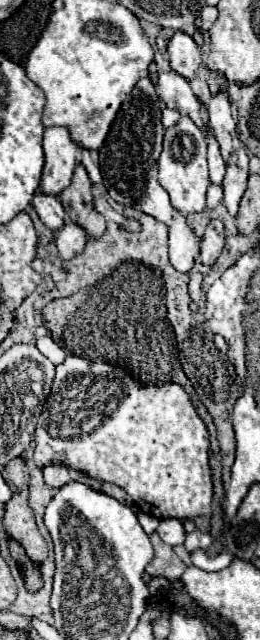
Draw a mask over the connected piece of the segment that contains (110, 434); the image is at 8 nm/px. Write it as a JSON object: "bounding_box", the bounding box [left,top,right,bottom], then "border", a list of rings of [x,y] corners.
{"bounding_box":[34,354,214,520],"border":[[[66,354],[64,362],[56,366],[56,378],[36,422],[34,440],[34,462],[38,468],[48,464],[64,464],[72,470],[88,474],[90,478],[116,484],[126,490],[134,504],[146,514],[178,520],[212,514],[214,490],[208,464],[208,430],[190,396],[176,382],[146,386],[124,372],[124,368],[116,368],[114,364],[100,360],[92,362],[76,354]]]}

